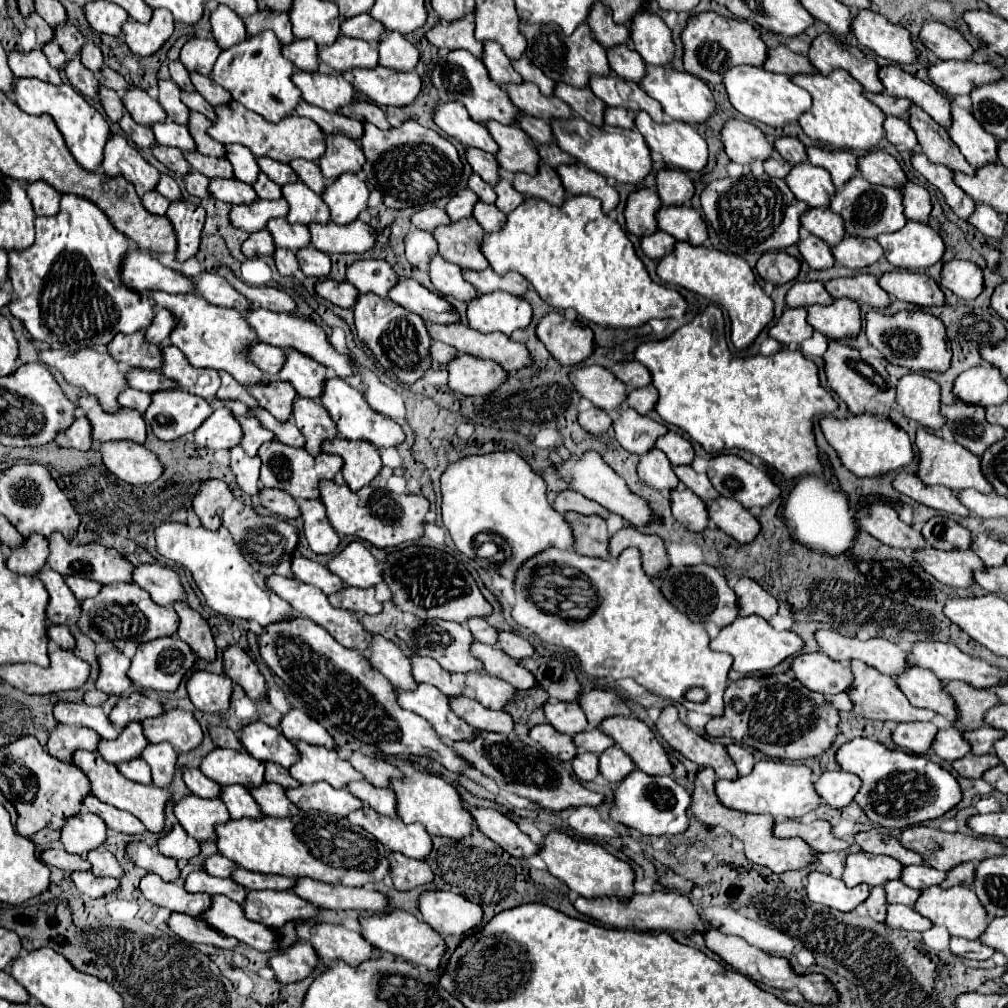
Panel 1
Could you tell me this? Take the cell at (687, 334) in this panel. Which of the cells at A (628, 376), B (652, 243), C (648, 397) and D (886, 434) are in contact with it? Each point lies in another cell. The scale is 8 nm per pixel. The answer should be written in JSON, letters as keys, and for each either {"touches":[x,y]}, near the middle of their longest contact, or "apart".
{"A":{"touches":[647,368]},"B":"apart","C":{"touches":[658,395]},"D":{"touches":[826,415]}}

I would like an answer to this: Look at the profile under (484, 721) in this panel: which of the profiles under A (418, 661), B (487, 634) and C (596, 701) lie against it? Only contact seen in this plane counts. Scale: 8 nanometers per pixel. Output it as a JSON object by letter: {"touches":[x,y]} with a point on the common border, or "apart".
{"A":{"touches":[456,695]},"B":"apart","C":"apart"}

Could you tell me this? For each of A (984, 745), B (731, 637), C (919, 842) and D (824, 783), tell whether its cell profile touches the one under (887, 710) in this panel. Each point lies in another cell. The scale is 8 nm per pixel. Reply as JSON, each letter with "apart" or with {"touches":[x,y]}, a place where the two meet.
{"A":"apart","B":"apart","C":"apart","D":"apart"}

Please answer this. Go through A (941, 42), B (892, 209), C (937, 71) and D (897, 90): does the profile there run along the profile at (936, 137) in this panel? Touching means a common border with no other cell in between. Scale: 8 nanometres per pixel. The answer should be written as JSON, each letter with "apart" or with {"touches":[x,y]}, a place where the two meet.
{"A":"apart","B":"apart","C":"apart","D":{"touches":[930,117]}}

